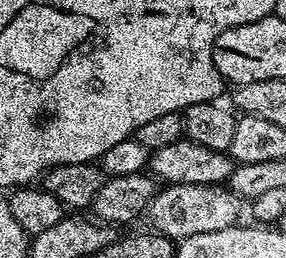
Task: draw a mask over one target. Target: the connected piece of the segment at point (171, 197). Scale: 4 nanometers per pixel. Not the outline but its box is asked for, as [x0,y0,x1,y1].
[145,184,245,241]

